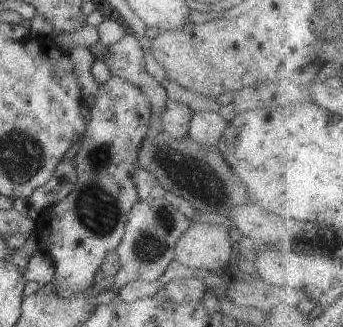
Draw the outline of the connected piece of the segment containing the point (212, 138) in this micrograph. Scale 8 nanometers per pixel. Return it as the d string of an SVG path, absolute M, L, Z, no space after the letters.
M204 108L192 112L188 133L197 143L215 146L227 124L219 112Z

